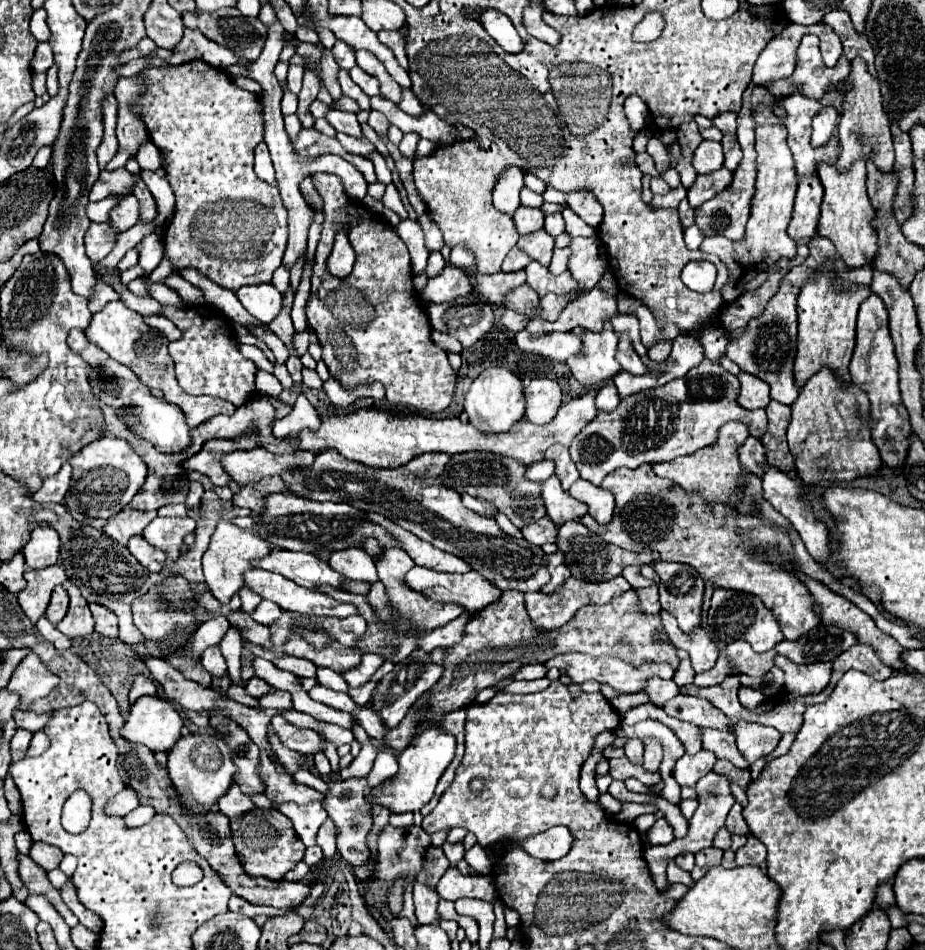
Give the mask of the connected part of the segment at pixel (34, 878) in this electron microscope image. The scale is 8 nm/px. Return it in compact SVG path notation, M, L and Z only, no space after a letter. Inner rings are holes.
M18 856L20 860L20 878L28 884L30 894L42 894L50 900L50 904L60 912L60 916L66 920L68 926L76 926L78 918L70 912L70 908L62 902L60 892L48 882L48 876L44 872L44 868L40 868L30 856Z

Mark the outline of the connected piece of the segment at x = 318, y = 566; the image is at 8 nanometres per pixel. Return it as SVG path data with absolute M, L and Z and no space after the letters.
M274 548L274 554L268 554L266 558L258 558L258 562L254 562L254 568L282 574L294 580L298 586L306 586L306 588L314 588L320 584L342 588L342 580L344 580L342 574L332 570L330 564L320 560L316 554L302 554L302 552L278 550L278 548Z

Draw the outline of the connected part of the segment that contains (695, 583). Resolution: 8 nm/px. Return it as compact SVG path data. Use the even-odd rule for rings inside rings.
M658 562L656 572L660 576L660 604L676 620L680 630L690 632L698 628L700 608L704 596L704 582L692 566Z

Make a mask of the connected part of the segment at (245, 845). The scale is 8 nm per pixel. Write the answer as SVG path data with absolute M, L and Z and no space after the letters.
M258 808L250 810L250 814L244 814L240 818L230 820L232 828L232 840L240 858L242 868L250 876L264 876L270 880L282 880L288 870L292 870L302 858L306 846L296 836L296 830L292 828L290 818L280 814L274 808Z

